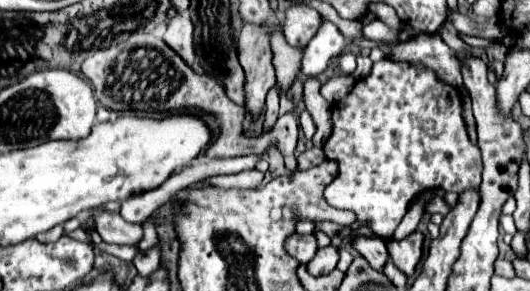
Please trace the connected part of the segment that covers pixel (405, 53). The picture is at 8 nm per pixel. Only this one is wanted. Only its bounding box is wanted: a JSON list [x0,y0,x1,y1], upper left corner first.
[380,35,462,89]

